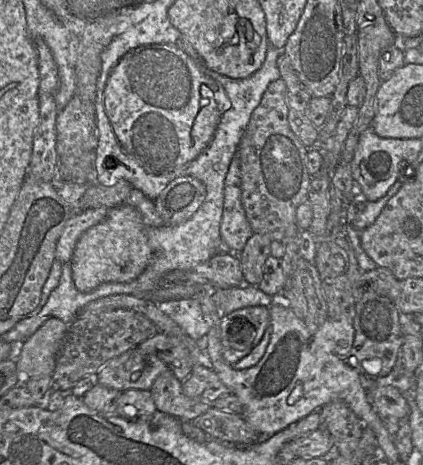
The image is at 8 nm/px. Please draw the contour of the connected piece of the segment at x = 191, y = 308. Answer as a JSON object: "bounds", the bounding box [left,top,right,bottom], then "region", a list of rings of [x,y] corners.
{"bounds":[158,298,208,341],"region":[[[182,298],[158,303],[158,309],[174,321],[194,341],[208,332],[197,298]]]}

